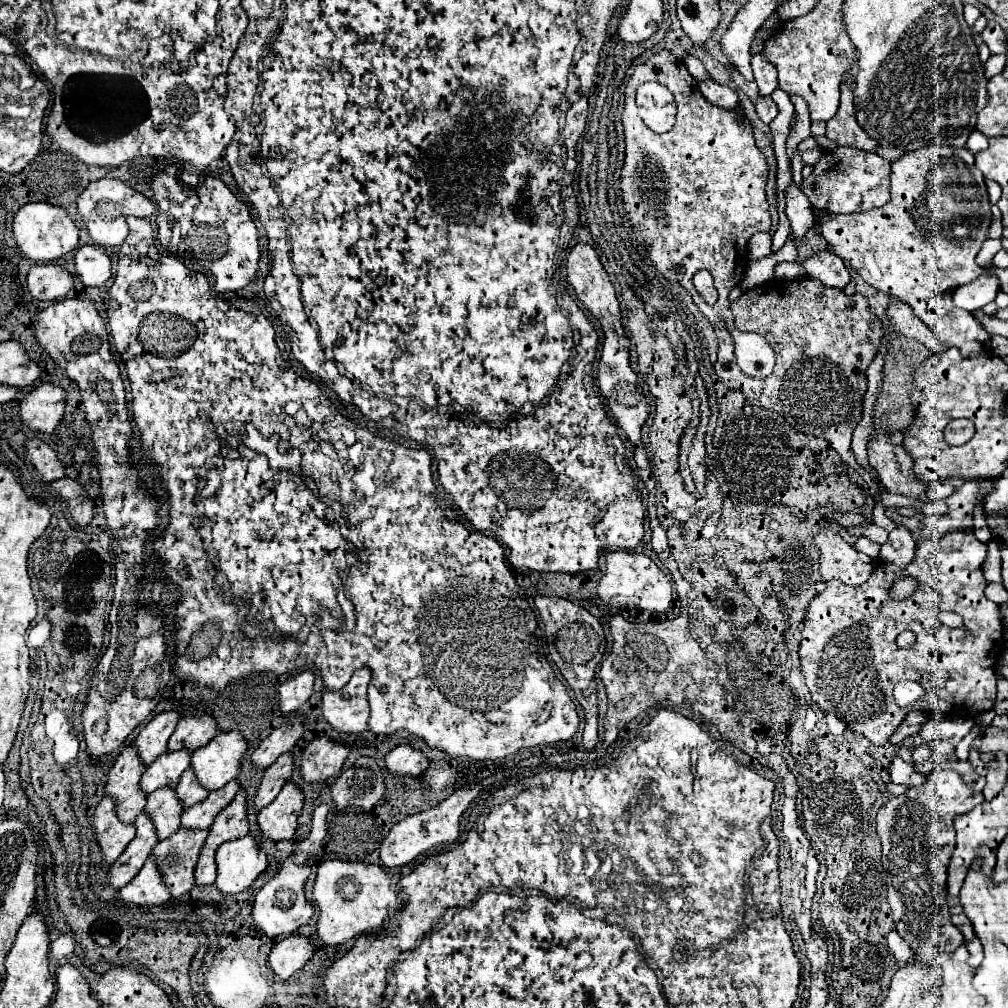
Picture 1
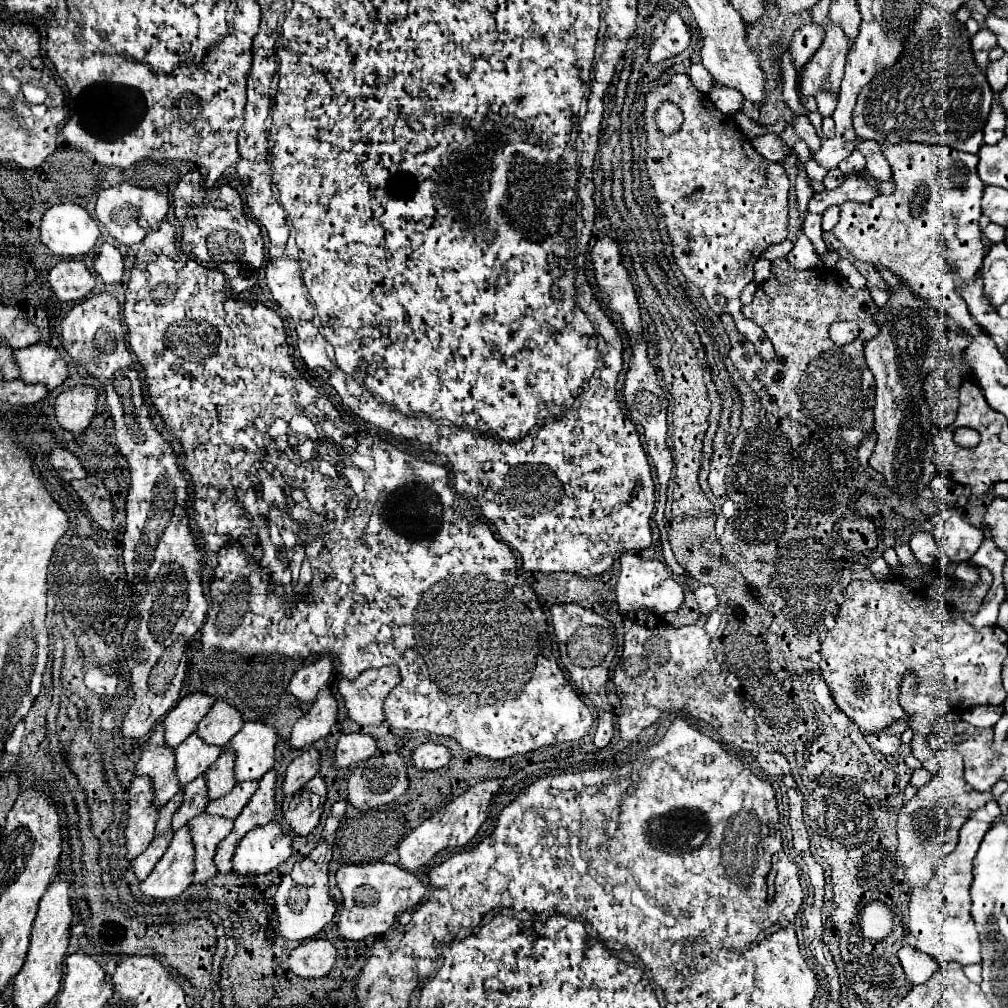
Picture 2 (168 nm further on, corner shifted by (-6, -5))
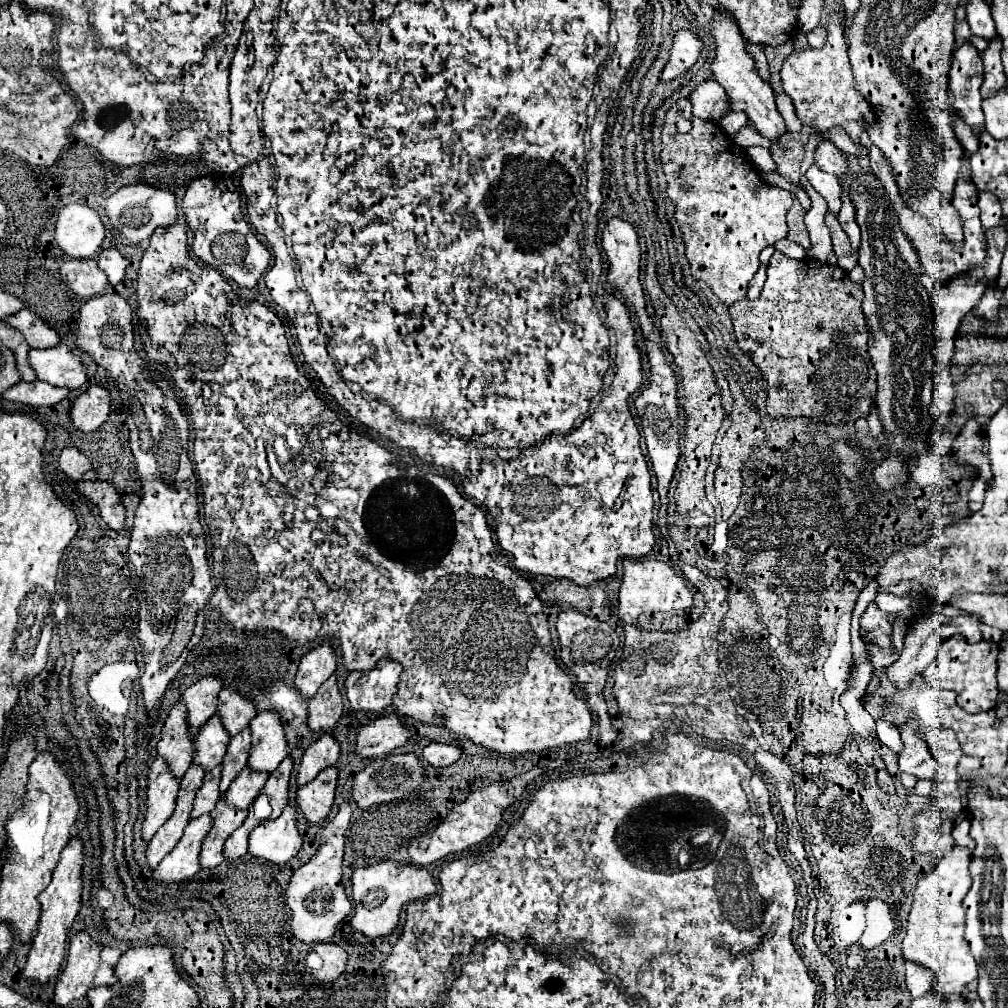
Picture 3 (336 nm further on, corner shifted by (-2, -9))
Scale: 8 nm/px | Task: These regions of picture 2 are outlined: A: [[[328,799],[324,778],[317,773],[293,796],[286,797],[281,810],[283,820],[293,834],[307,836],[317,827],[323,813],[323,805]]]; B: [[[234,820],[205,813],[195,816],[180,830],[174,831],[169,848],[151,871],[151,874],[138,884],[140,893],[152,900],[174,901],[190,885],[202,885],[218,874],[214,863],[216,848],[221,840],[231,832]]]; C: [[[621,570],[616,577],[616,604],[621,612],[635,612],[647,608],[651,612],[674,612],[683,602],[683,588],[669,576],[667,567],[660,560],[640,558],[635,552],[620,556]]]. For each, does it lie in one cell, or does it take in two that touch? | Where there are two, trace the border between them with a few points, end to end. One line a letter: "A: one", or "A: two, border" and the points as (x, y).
A: one
B: two, border (186, 825), (193, 847), (191, 884)
C: one

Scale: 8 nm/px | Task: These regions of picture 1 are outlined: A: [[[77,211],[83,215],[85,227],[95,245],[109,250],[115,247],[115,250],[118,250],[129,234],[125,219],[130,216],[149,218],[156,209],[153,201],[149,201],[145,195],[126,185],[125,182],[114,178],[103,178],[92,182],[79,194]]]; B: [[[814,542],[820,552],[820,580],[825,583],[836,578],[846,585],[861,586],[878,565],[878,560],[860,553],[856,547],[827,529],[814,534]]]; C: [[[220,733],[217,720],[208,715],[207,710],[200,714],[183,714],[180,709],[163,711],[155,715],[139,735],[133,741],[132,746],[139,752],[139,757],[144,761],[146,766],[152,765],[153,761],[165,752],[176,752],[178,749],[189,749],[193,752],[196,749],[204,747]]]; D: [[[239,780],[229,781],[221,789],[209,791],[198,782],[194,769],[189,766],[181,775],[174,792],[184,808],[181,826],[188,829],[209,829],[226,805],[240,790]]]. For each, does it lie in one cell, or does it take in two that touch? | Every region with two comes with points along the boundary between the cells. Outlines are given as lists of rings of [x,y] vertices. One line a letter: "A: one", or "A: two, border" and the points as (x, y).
A: one
B: one
C: two, border (183, 714), (176, 722), (174, 731), (167, 741), (167, 751)
D: two, border (210, 791), (202, 800), (184, 809)

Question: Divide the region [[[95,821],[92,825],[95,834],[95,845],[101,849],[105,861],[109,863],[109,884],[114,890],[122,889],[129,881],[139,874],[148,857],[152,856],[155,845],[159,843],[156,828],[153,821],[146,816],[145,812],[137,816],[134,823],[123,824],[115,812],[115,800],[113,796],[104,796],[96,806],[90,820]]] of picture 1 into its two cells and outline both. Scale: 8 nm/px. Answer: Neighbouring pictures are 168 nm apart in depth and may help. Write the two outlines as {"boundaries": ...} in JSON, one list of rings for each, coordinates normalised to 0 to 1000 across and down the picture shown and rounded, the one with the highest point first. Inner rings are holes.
{"boundaries":[[[[105,789],[95,800],[93,808],[89,811],[89,813],[91,813],[94,814],[94,818],[91,818],[94,838],[100,842],[104,854],[110,859],[134,830],[134,817],[122,817],[114,806],[112,790]]],[[[139,807],[133,814],[135,828],[114,856],[109,859],[107,866],[108,877],[113,883],[121,882],[128,874],[138,867],[147,850],[151,849],[154,838],[158,836],[152,814]]]]}

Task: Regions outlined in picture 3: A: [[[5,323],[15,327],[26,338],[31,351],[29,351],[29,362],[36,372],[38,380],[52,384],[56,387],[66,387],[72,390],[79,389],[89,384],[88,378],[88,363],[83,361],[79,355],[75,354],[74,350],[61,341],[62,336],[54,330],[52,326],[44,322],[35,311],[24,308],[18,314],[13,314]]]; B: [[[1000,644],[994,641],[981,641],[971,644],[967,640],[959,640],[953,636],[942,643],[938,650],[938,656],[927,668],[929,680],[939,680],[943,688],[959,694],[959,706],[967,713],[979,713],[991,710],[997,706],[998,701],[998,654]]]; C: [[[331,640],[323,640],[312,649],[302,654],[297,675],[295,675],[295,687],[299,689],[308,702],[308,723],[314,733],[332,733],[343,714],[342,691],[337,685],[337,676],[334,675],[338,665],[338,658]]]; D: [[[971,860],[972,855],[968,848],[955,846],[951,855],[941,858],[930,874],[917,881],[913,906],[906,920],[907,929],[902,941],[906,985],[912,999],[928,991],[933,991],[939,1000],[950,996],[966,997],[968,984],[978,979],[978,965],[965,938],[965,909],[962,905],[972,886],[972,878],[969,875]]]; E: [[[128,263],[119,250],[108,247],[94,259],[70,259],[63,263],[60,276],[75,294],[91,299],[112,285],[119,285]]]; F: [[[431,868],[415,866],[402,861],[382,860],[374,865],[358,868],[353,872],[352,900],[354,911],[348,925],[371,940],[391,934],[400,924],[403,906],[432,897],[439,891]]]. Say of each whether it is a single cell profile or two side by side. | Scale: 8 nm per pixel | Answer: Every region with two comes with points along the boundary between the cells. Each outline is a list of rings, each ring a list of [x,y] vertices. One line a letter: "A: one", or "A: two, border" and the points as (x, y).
A: two, border (61, 342), (52, 347), (32, 349)
B: one
C: two, border (333, 675), (320, 686), (309, 699)
D: two, border (904, 961), (908, 960), (922, 965), (931, 973), (932, 990)
E: two, border (95, 258), (96, 265), (105, 274), (109, 286)
F: one

